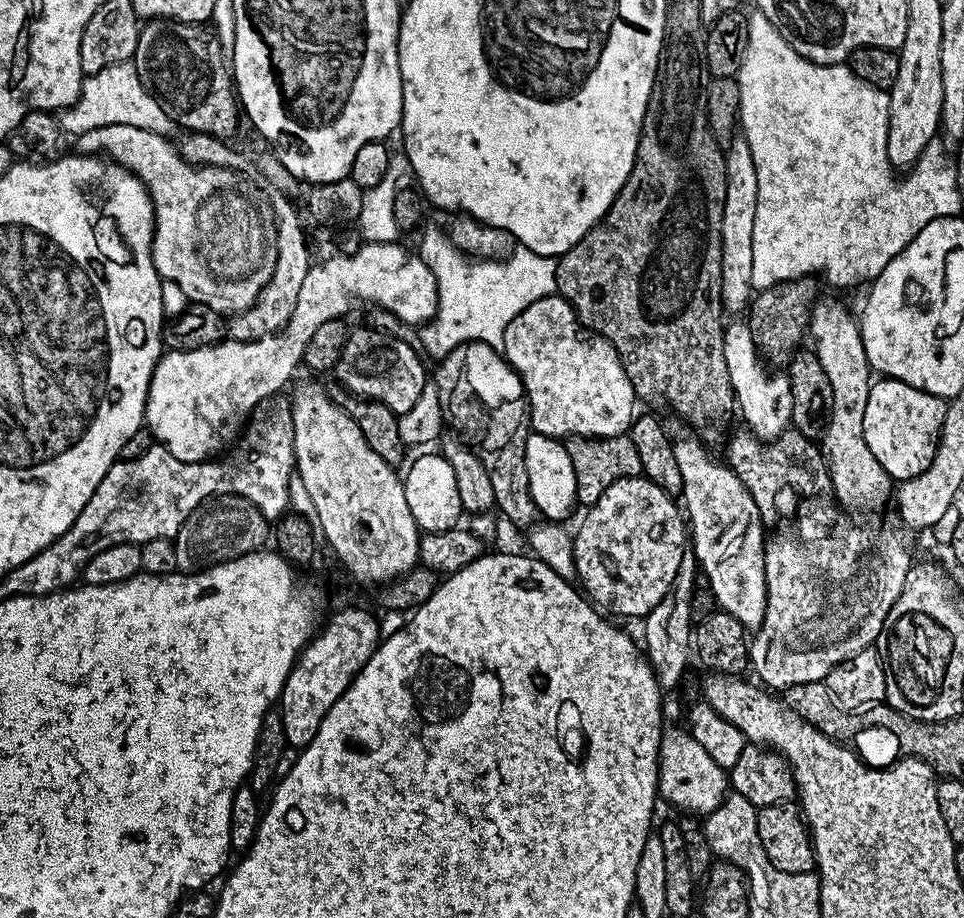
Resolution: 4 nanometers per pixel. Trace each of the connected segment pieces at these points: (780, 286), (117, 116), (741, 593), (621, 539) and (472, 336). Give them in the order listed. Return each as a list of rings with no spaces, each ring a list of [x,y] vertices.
[[[801,276],[798,279],[783,280],[753,295],[746,311],[746,323],[760,349],[761,359],[769,367],[782,368],[793,359],[803,336],[805,339],[812,307],[819,297],[818,286],[820,284],[815,277]]]
[[[135,61],[115,63],[100,70],[98,74],[87,76],[81,88],[80,99],[75,104],[63,108],[57,115],[63,133],[77,137],[88,130],[104,125],[137,126],[140,130],[150,130],[160,136],[175,137],[178,125],[166,114],[151,89],[147,88],[137,72]]]
[[[688,434],[685,440],[676,440],[672,450],[682,470],[682,508],[690,525],[690,552],[696,556],[699,571],[706,579],[707,587],[712,589],[719,611],[734,614],[745,629],[759,628],[766,614],[766,578],[764,577],[764,545],[766,543],[765,525],[760,519],[760,508],[748,493],[748,487],[741,482],[739,475],[727,463],[715,460],[709,449],[695,435]]]
[[[643,475],[627,476],[606,486],[602,498],[598,498],[598,502],[594,502],[585,512],[588,513],[585,514],[580,529],[575,529],[572,541],[579,587],[597,609],[605,613],[613,612],[608,613],[613,617],[646,617],[670,590],[674,574],[686,553],[686,520],[677,501]]]
[[[432,228],[421,238],[418,255],[430,266],[438,286],[436,315],[419,329],[423,351],[435,358],[449,356],[457,346],[469,342],[503,349],[506,326],[530,302],[538,302],[538,298],[556,292],[557,259],[537,252],[528,255],[526,247],[516,249],[516,256],[510,253],[505,261],[471,260],[471,255],[459,252],[452,245],[447,231]]]

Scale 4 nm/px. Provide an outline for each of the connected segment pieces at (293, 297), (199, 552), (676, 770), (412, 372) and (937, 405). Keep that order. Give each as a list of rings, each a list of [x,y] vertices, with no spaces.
[[[273,191],[270,199],[272,209],[276,211],[276,233],[278,234],[278,262],[270,282],[260,291],[260,297],[245,312],[237,312],[227,321],[226,332],[233,340],[257,340],[263,336],[279,333],[294,314],[298,302],[298,293],[302,291],[302,282],[310,267],[308,260],[308,240],[304,237],[304,228],[300,225],[300,216],[296,208],[287,200],[285,193]]]
[[[214,496],[188,515],[174,538],[176,567],[181,572],[198,572],[251,552],[259,552],[270,540],[270,522],[245,496]]]
[[[665,727],[660,733],[660,786],[658,796],[661,801],[669,800],[684,814],[695,814],[703,818],[718,806],[730,792],[730,776],[718,762],[694,742],[692,733],[680,728]]]
[[[365,326],[365,328],[353,327],[346,338],[346,346],[342,346],[342,354],[338,358],[334,369],[334,376],[341,380],[343,387],[353,396],[363,396],[366,400],[376,400],[379,404],[385,404],[387,408],[397,414],[403,414],[410,410],[410,406],[421,403],[424,392],[424,364],[421,353],[413,350],[406,342],[379,329]]]
[[[880,378],[869,387],[866,398],[866,414],[862,414],[862,434],[866,438],[866,446],[870,446],[870,454],[878,460],[878,466],[886,470],[893,481],[903,482],[922,474],[930,462],[934,462],[936,447],[940,445],[942,422],[946,418],[947,403],[940,396],[923,392],[921,388],[910,386],[901,380]]]

